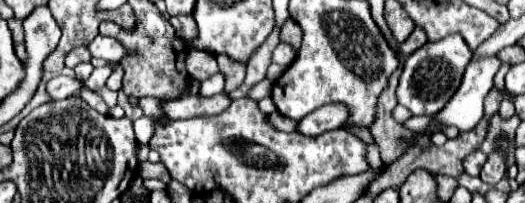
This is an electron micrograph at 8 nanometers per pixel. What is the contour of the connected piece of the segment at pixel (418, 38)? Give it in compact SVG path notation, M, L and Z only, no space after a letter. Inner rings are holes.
M416 27L416 29L412 31L412 35L410 35L402 45L400 45L400 51L402 51L402 55L404 55L404 57L408 57L412 51L420 49L426 41L428 41L426 33L424 33L420 27Z

